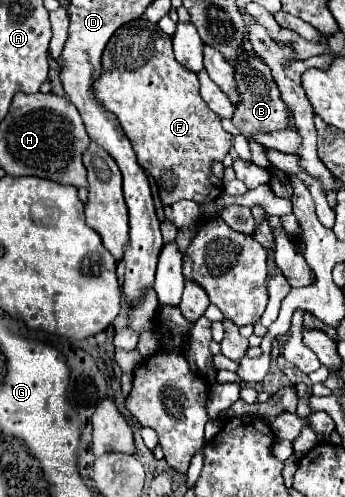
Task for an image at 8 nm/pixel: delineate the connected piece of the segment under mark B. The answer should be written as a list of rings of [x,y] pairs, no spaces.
[[[247,45],[241,47],[241,59],[237,59],[235,65],[235,77],[237,77],[237,91],[241,91],[241,107],[235,107],[235,113],[231,117],[233,125],[245,135],[249,147],[251,147],[251,161],[271,169],[271,161],[267,159],[267,147],[255,141],[257,133],[273,133],[273,131],[289,131],[293,129],[291,125],[291,111],[285,107],[285,101],[281,101],[279,87],[269,71],[269,65],[255,55]]]

